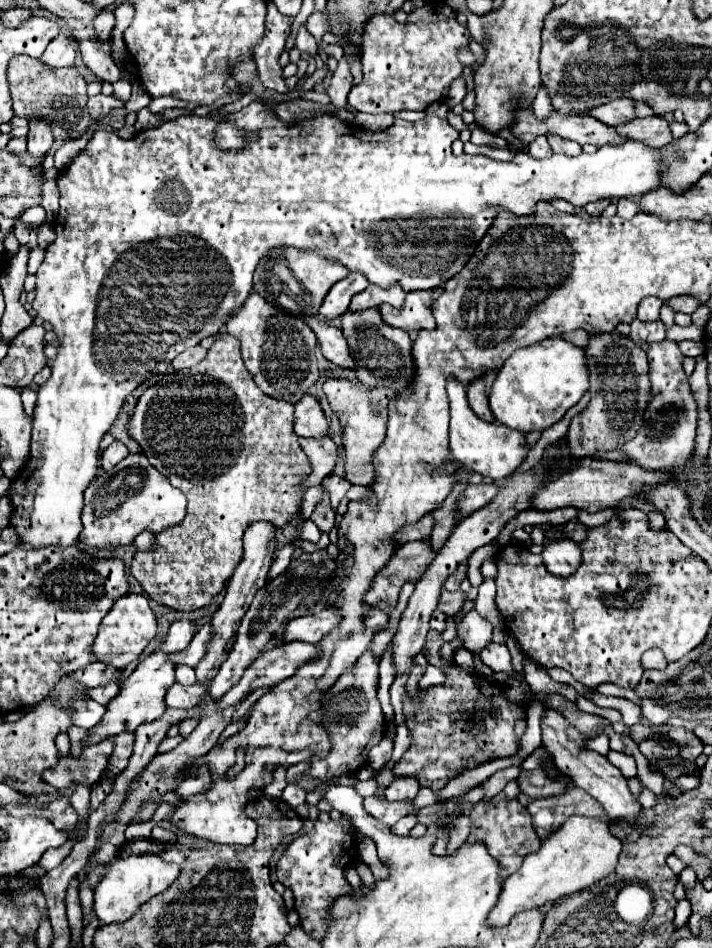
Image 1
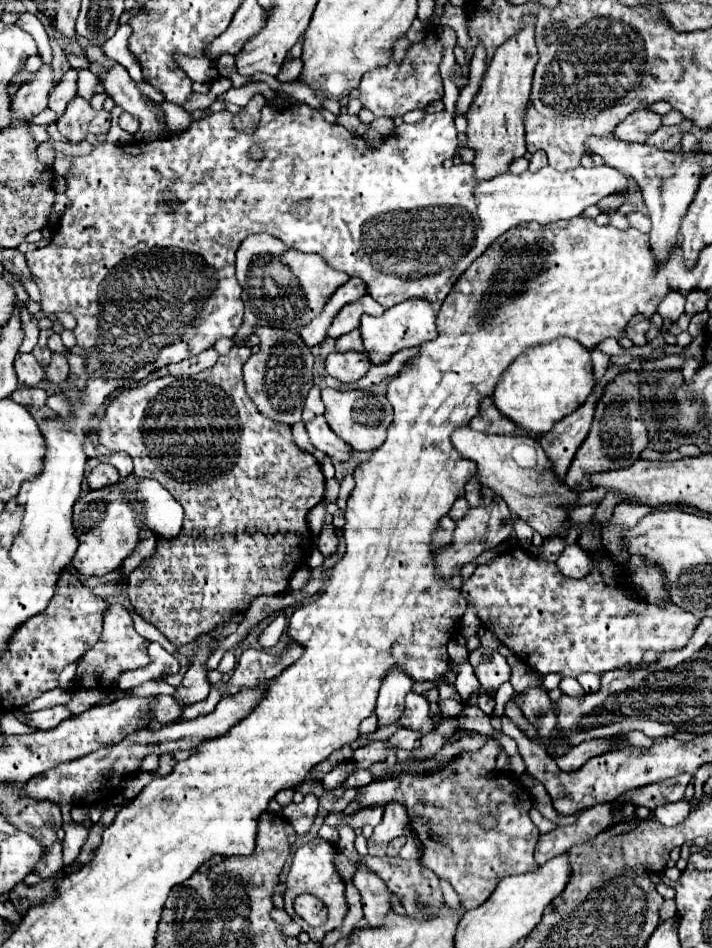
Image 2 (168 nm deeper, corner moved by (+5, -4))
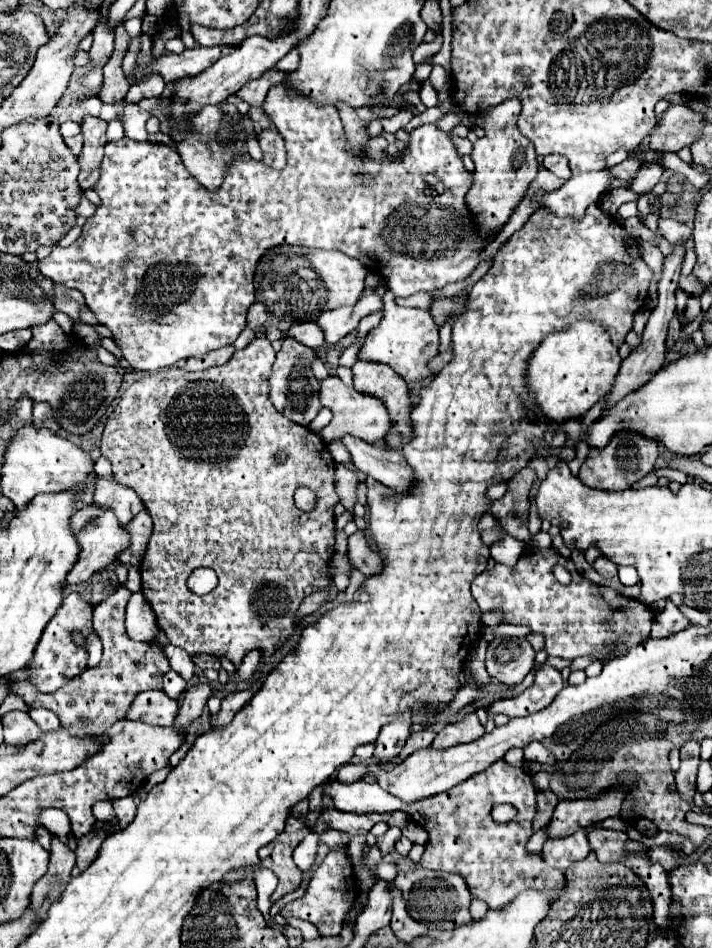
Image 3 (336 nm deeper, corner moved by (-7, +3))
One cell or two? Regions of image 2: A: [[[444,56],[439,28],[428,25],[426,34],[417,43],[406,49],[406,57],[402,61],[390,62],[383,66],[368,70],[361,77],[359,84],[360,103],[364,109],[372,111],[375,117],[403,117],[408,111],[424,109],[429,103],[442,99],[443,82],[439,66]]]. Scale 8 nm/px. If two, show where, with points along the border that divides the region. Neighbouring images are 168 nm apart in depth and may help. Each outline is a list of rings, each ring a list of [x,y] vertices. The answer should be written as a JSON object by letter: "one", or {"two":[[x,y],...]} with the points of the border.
{"A":"one"}

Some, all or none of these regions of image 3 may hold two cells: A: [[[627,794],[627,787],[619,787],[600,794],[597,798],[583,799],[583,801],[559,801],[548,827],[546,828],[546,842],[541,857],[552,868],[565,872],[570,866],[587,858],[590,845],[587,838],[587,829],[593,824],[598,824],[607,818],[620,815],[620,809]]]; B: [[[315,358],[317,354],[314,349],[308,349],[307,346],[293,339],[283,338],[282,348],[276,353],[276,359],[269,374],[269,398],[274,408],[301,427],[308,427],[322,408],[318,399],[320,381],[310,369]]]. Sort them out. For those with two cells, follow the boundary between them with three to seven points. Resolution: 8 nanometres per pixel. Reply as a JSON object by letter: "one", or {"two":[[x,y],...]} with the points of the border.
{"A":{"two":[[586,830],[578,829],[565,837],[548,839]]},"B":"one"}

